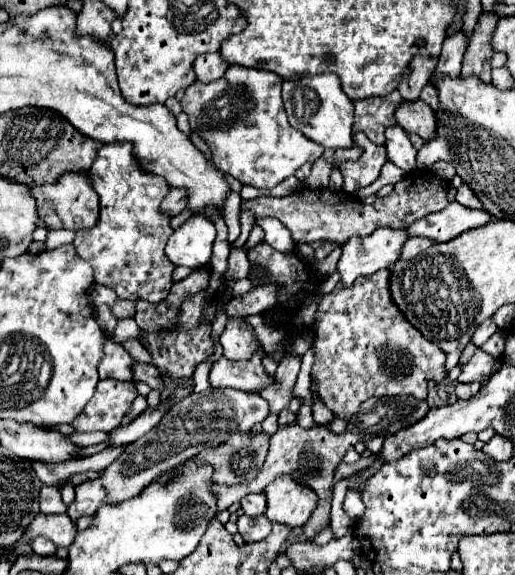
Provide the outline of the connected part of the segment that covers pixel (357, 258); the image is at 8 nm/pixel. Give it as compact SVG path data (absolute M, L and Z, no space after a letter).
M380 227L376 229L372 235L368 237L352 237L344 247L342 247L342 257L338 261L338 273L340 273L340 283L344 287L350 287L358 277L362 275L372 275L378 269L390 267L398 255L400 255L400 247L402 243L408 239L408 235L404 233L404 229L388 229L388 227Z

